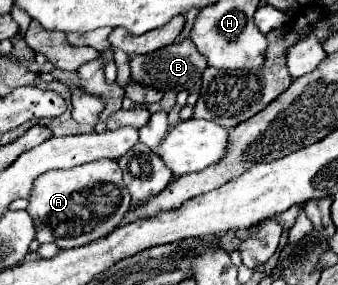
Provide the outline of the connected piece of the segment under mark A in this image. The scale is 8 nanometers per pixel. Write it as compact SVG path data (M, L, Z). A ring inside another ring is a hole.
M94 160L38 176L28 202L26 212L34 220L36 240L40 244L54 242L58 248L76 248L112 232L130 208L130 194L116 160Z

